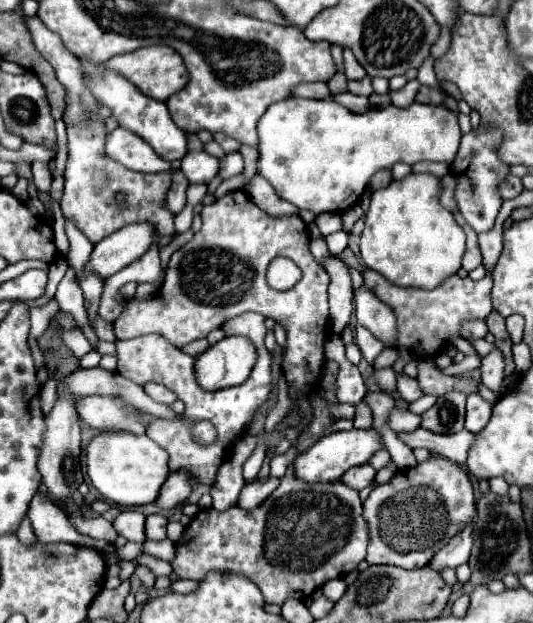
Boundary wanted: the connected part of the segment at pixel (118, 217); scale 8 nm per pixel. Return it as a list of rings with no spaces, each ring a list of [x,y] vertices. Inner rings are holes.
[[[38,16],[26,18],[26,24],[32,32],[34,46],[44,56],[44,60],[50,62],[60,84],[66,88],[64,122],[68,130],[68,160],[64,168],[66,184],[60,200],[60,210],[64,218],[72,220],[92,244],[98,243],[104,236],[110,236],[112,232],[116,232],[116,228],[132,224],[132,220],[152,220],[152,224],[156,224],[156,240],[162,236],[174,236],[174,214],[168,212],[164,204],[166,192],[172,184],[172,172],[132,172],[104,154],[104,144],[108,138],[106,122],[98,118],[100,102],[96,100],[96,96],[92,96],[90,88],[86,88],[86,76],[80,60],[66,50],[60,36],[50,32]],[[118,194],[124,196],[122,206],[116,200]]]

